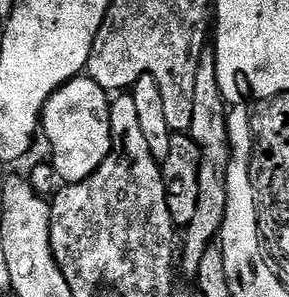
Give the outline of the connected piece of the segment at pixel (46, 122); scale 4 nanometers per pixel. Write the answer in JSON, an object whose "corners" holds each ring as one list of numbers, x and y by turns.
{"corners":[[89,77,70,80,46,102,40,131,50,142,49,158,59,180,63,184,84,181,110,156,114,146,115,136,110,133,108,92]]}

